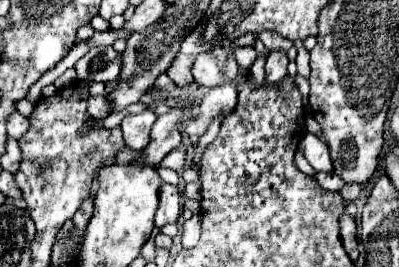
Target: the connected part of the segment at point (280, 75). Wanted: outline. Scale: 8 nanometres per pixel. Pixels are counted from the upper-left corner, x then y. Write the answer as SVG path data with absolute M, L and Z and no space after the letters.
M272 51L266 59L266 81L278 83L280 79L284 79L286 77L286 65L288 65L286 53Z

